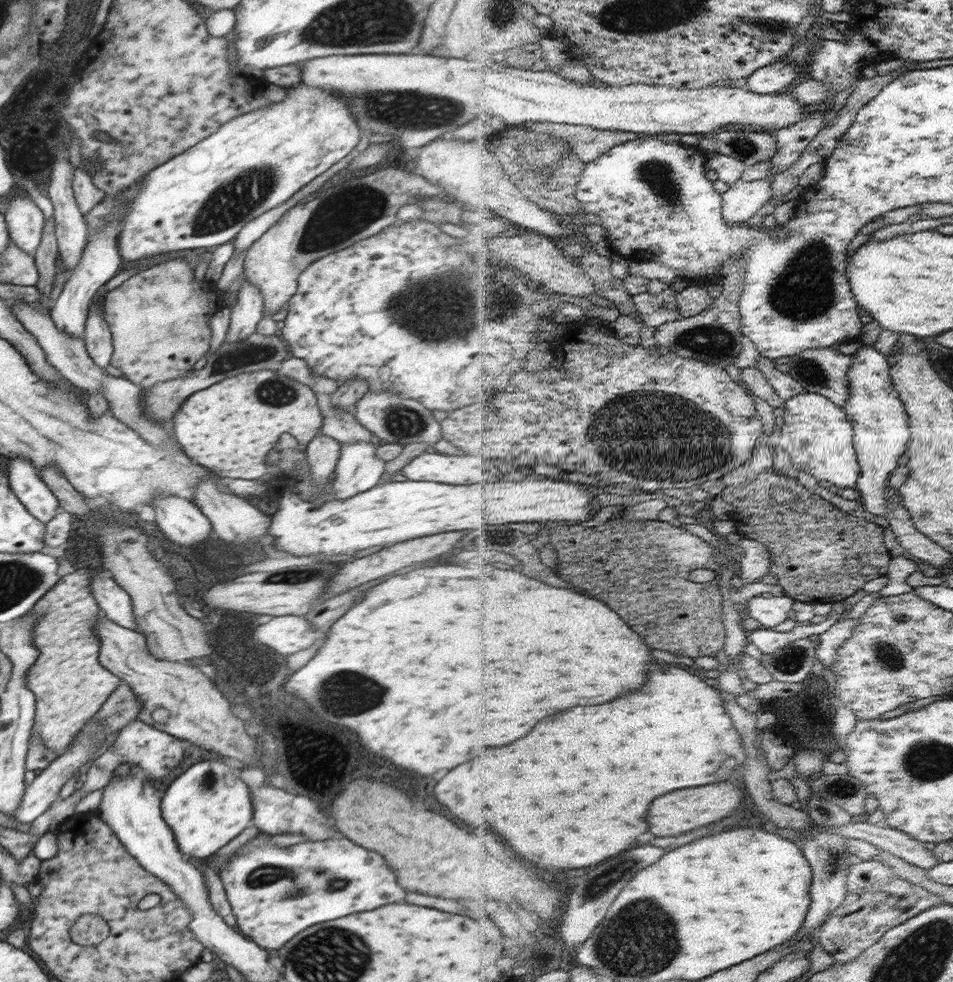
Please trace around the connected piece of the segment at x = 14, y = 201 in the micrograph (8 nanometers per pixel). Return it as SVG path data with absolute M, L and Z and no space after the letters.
M14 196L7 204L7 211L3 214L7 222L7 229L10 240L16 243L18 248L24 250L29 255L34 256L35 250L40 244L43 228L45 225L44 214L42 210L26 196Z

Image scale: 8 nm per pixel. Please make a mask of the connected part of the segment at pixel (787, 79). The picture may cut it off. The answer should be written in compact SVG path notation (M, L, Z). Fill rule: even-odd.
M788 58L783 59L756 71L748 78L747 87L760 94L781 93L794 80L798 80L801 69L796 64L788 62Z

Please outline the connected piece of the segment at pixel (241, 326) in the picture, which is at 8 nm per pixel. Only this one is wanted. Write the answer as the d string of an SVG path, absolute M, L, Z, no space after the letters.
M244 280L237 292L237 301L231 308L230 325L225 341L244 340L256 331L263 313L261 290L250 281Z

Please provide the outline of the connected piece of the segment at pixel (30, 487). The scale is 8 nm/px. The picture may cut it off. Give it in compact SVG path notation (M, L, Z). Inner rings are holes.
M10 458L8 462L9 485L28 512L44 524L58 514L59 500L41 479L30 460Z

